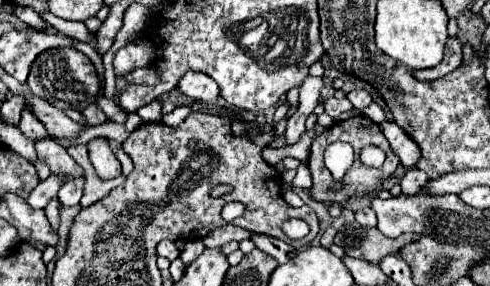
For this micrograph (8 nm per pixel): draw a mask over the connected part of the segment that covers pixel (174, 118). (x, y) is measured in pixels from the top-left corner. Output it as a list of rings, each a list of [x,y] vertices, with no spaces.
[[[176,107],[172,113],[168,113],[168,115],[164,115],[164,117],[162,117],[162,123],[170,125],[170,127],[178,127],[190,111],[192,111],[190,107]]]

